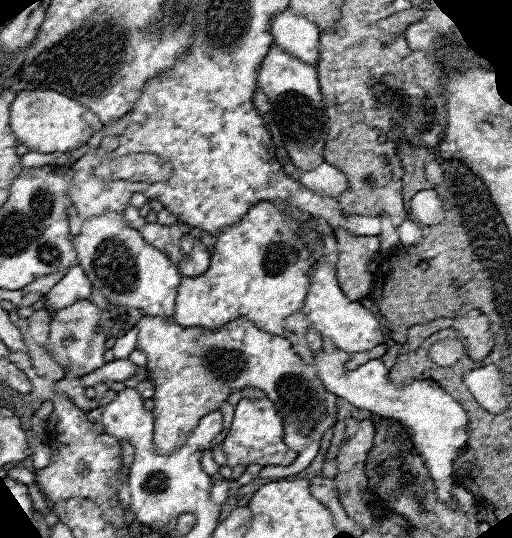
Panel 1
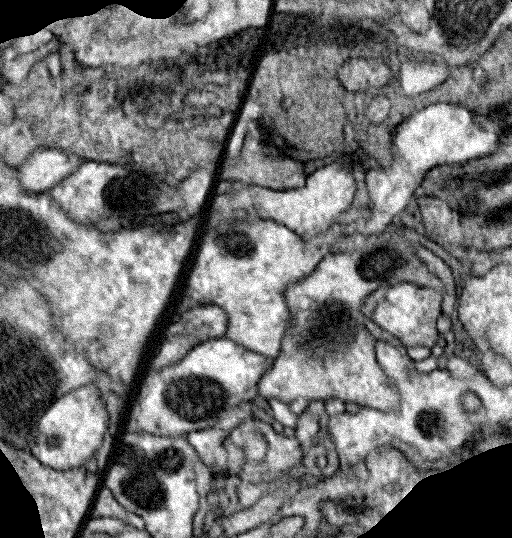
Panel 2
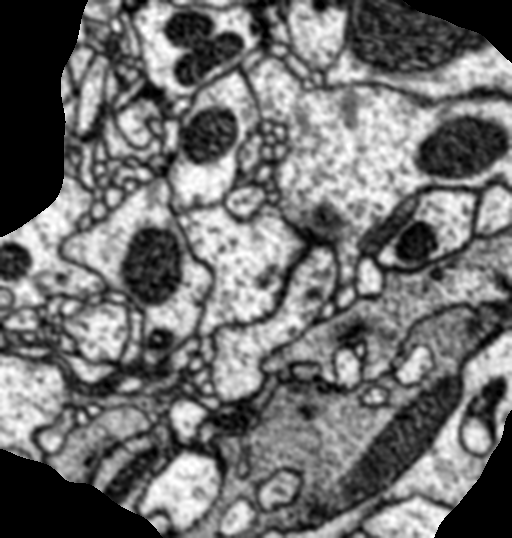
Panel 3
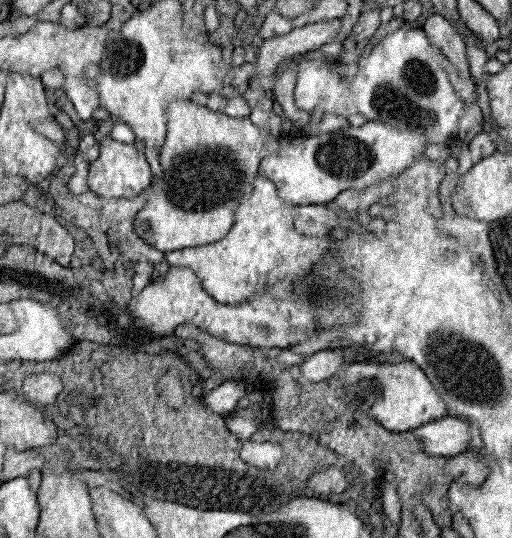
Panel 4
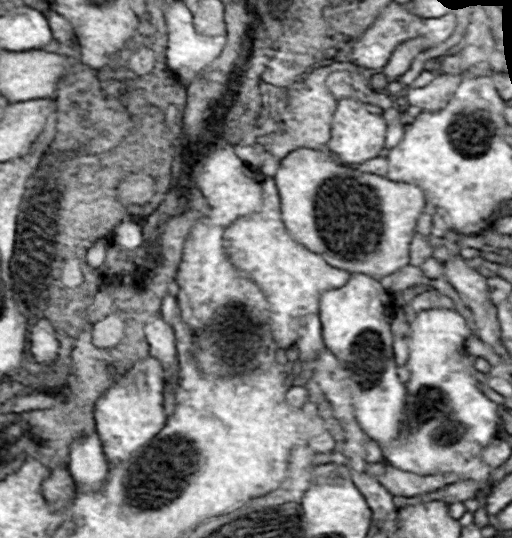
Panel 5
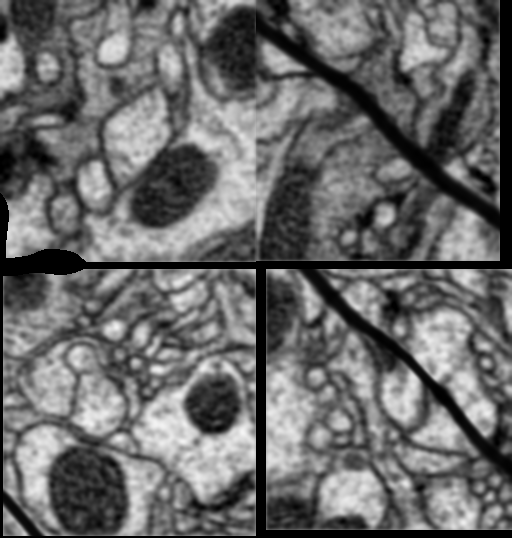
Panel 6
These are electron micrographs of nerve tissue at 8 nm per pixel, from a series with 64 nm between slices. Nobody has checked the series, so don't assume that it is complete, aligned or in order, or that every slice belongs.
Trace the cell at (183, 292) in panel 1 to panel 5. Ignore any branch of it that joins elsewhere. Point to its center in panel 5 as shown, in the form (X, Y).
(292, 279)

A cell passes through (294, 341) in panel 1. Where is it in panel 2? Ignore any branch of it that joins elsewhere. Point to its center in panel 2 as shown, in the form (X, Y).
(354, 241)

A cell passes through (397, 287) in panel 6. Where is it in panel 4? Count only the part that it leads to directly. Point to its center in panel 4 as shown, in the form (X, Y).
(261, 116)

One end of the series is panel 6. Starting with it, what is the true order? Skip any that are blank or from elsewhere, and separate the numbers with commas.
6, 5, 4, 3, 2, 1

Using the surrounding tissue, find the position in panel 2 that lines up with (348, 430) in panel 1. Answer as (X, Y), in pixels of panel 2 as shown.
(425, 220)

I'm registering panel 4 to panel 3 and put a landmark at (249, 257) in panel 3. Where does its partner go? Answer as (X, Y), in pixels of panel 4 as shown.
(262, 257)

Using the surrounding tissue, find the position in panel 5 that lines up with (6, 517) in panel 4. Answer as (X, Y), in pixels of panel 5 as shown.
(10, 17)

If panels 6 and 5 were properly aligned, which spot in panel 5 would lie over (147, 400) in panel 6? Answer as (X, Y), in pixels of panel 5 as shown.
(407, 125)

